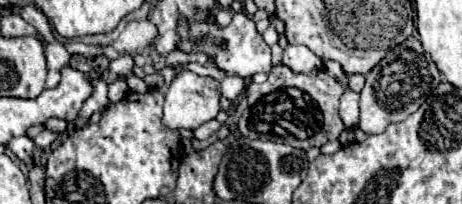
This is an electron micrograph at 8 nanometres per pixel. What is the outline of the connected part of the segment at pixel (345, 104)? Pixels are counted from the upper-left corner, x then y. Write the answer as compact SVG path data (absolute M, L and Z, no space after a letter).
M347 90L341 96L341 106L339 106L339 114L345 122L345 126L355 126L359 120L359 94L353 90Z

